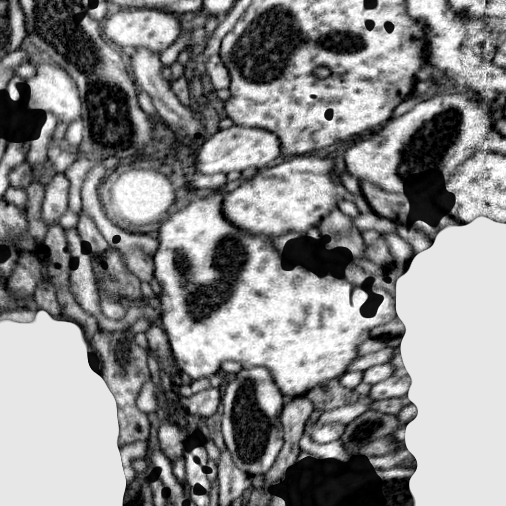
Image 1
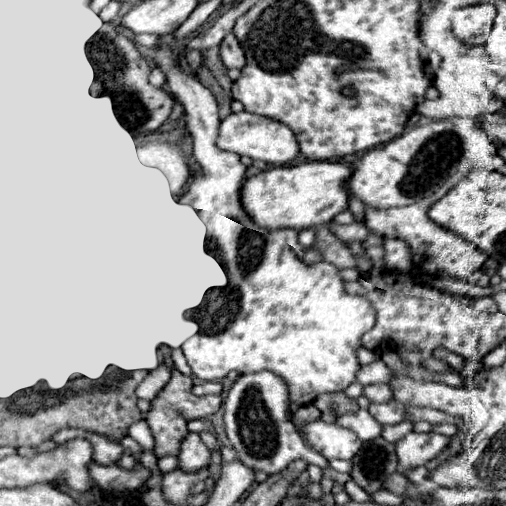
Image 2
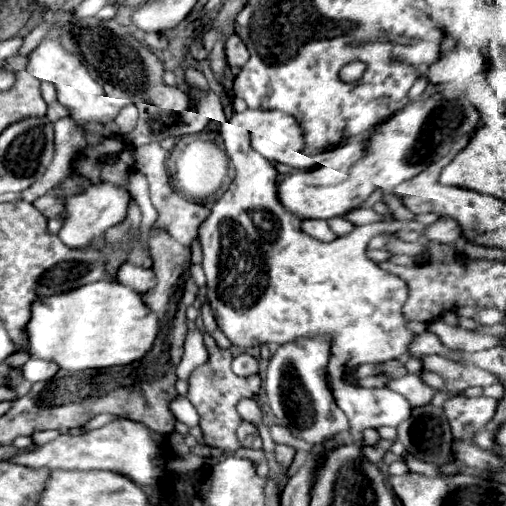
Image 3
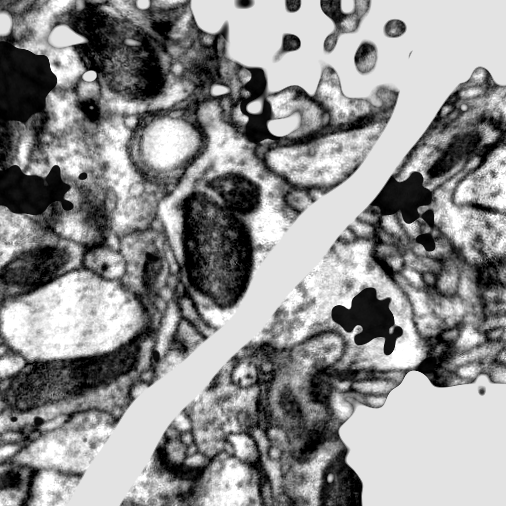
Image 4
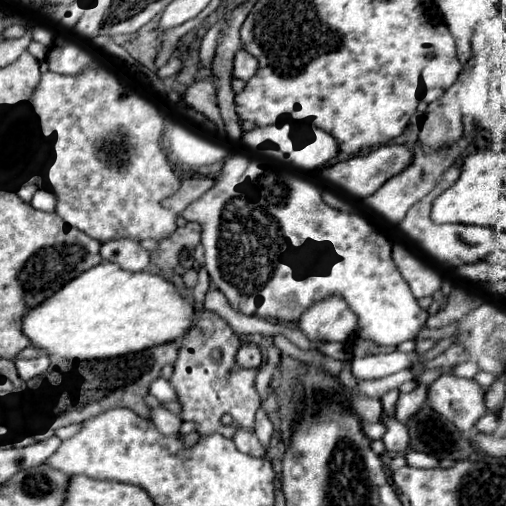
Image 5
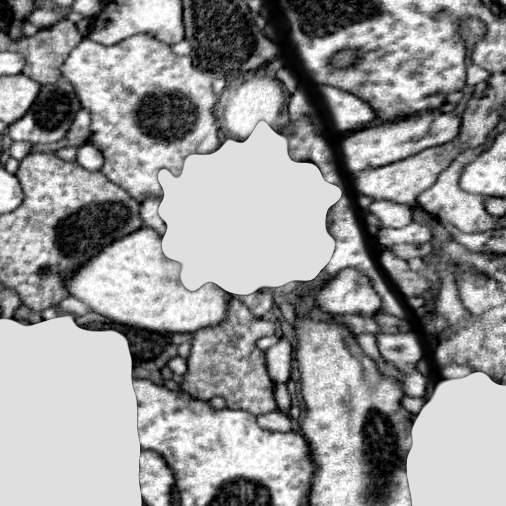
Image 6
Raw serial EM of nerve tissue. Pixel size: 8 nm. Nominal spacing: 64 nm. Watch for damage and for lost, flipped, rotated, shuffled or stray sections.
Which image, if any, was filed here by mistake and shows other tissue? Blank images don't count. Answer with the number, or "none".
none

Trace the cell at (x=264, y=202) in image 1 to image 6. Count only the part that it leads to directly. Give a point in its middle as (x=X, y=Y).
(x=374, y=148)

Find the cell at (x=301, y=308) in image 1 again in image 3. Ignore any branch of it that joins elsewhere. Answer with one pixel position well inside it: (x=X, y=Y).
(x=268, y=280)

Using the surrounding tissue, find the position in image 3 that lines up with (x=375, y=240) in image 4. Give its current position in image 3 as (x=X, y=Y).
(x=362, y=236)

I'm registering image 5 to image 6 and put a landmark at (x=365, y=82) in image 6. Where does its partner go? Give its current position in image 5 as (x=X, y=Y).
(x=335, y=115)

